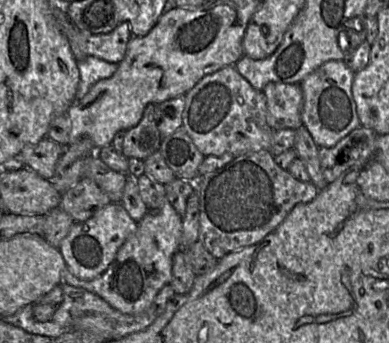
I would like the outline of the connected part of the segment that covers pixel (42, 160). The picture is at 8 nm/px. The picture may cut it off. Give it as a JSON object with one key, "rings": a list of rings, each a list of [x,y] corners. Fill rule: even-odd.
{"rings":[[[45,137],[37,144],[25,146],[17,157],[22,167],[35,171],[49,181],[54,176],[56,164],[64,149],[62,145]]]}

